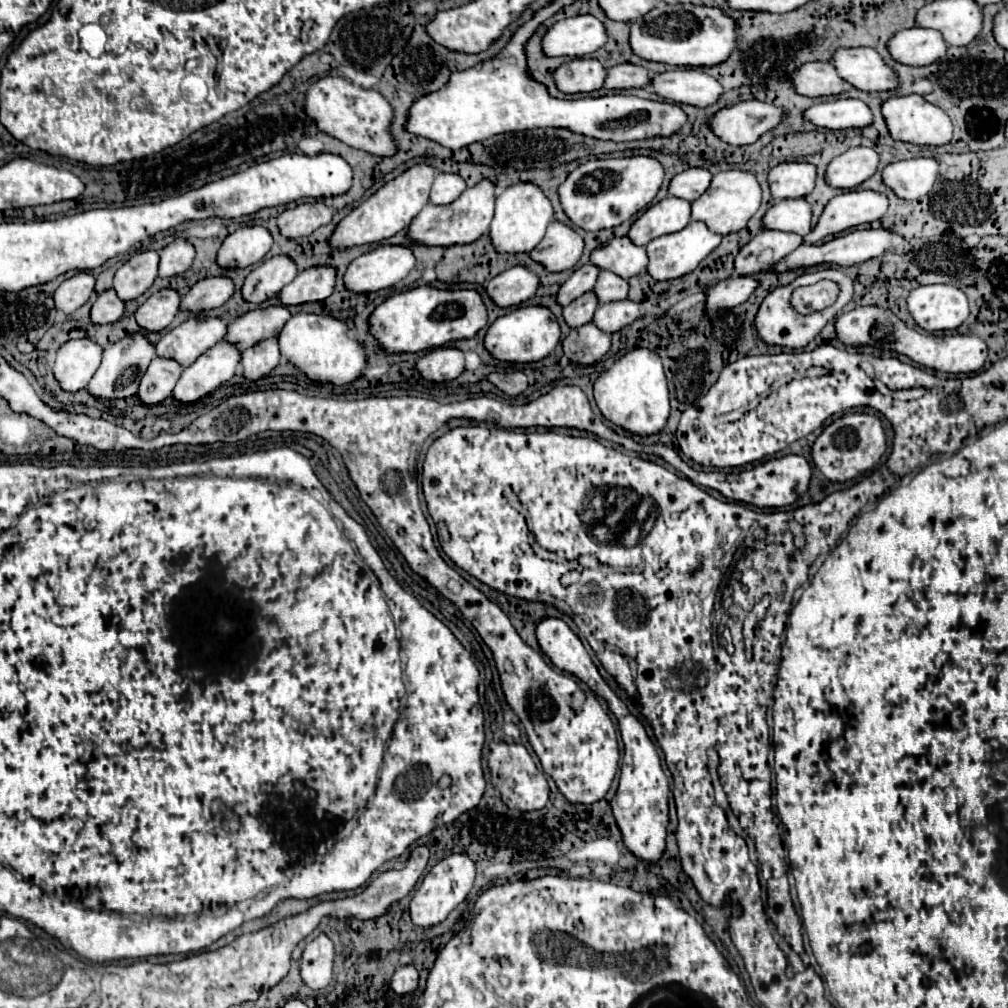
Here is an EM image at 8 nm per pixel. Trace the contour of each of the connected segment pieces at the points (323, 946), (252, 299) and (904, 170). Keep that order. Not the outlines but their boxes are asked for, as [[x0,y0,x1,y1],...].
[[302,935,334,989],[242,255,298,303],[882,157,938,199]]

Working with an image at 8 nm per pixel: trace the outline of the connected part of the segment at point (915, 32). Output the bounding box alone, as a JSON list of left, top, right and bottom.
[888,27,946,65]

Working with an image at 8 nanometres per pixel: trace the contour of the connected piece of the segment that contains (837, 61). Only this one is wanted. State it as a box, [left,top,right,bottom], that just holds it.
[832,47,898,91]

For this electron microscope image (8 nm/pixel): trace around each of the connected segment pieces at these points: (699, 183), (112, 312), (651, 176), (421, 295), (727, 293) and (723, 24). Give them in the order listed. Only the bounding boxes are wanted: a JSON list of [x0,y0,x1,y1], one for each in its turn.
[[668,169,712,201],[90,289,124,325],[558,157,664,231],[368,287,486,353],[706,275,758,313],[630,3,738,67]]

